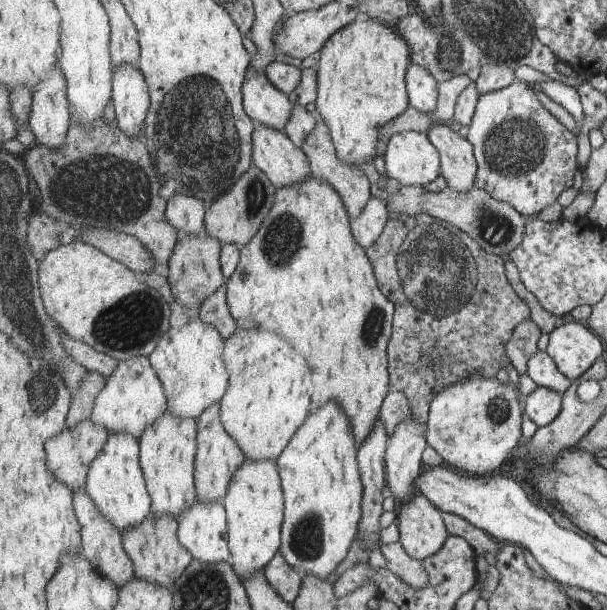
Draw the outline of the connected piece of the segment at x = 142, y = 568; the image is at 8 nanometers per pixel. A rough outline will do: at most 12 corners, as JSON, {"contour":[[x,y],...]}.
{"contour":[[151,514],[123,533],[135,575],[172,589],[195,558],[179,518]]}

